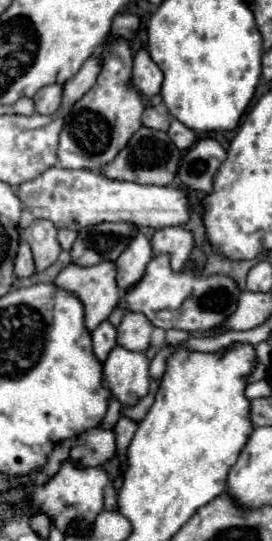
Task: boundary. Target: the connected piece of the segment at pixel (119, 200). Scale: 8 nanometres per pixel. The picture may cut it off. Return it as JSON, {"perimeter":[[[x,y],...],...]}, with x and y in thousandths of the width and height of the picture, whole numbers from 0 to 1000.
{"perimeter":[[[195,307],[151,325],[70,340],[63,362],[129,403],[188,407],[210,421],[254,425],[298,425],[371,410],[474,410],[504,421],[614,421],[665,418],[695,407],[695,370],[673,348],[423,336],[335,314],[246,314]]]}

